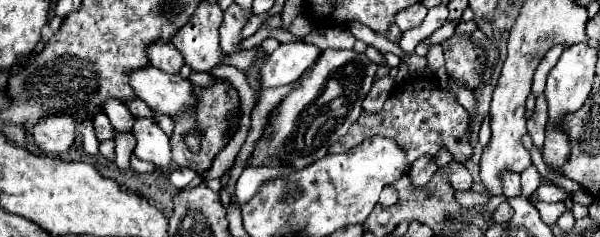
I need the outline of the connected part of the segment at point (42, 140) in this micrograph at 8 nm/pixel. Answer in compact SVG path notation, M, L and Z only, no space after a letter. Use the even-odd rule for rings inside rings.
M47 115L33 125L31 133L39 149L61 155L75 139L75 119L71 115Z

